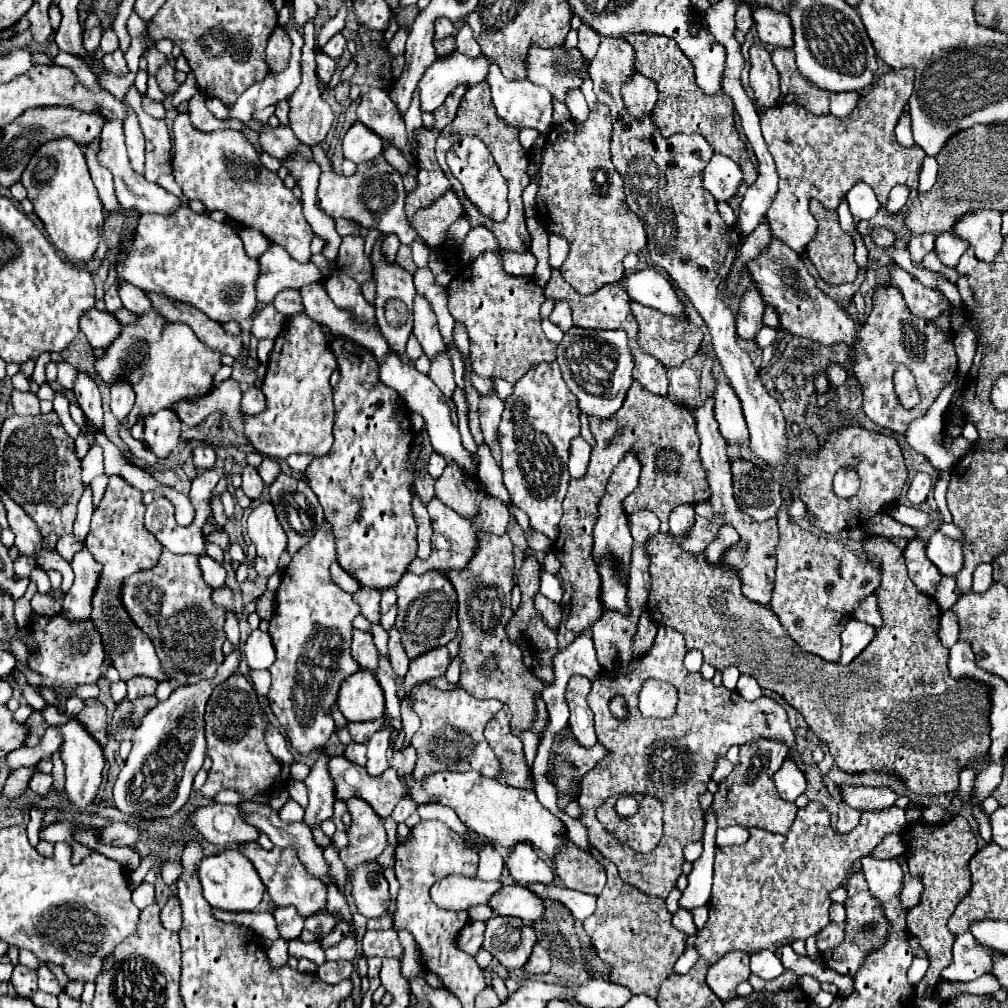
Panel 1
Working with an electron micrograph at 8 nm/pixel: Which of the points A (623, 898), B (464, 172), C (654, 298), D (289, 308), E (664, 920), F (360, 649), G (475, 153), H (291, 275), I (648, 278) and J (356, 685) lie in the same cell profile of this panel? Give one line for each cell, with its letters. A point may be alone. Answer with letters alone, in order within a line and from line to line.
A E
B G
C I
D
F
H
J

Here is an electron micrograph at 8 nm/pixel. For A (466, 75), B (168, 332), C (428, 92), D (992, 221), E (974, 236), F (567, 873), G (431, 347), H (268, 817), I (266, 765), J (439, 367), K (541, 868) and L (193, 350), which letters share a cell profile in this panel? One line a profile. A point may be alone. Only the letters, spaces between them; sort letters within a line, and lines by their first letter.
A C
B L
D E
F
G
H
I
J
K

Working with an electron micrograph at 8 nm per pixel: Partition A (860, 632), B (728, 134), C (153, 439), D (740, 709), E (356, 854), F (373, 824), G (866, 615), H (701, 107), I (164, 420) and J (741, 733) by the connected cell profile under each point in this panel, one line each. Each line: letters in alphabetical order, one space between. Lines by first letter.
A
B H
C I
D J
E F
G

